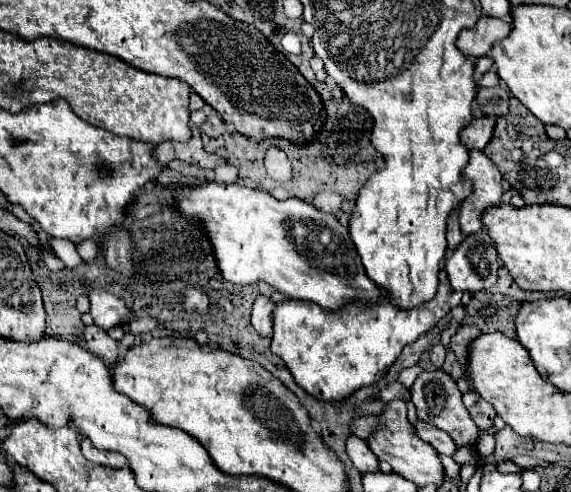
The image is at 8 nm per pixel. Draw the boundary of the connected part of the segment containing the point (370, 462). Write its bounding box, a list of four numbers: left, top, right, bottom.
[347,435,379,473]

